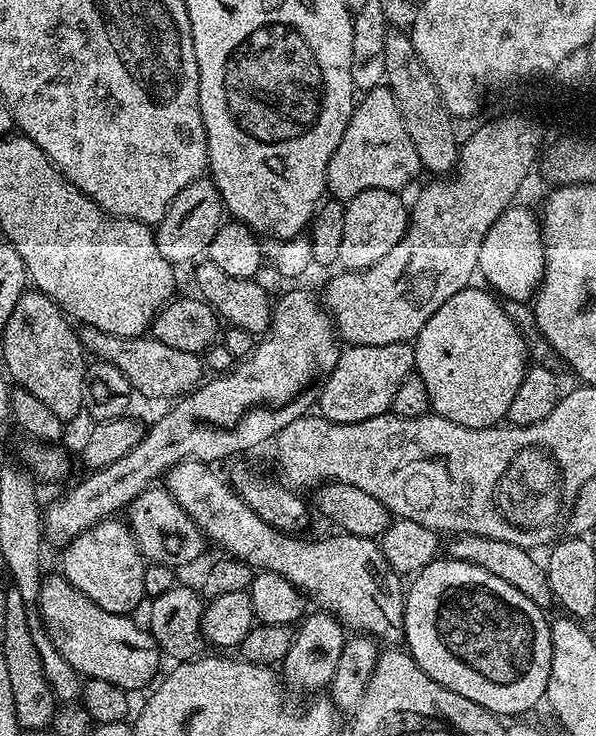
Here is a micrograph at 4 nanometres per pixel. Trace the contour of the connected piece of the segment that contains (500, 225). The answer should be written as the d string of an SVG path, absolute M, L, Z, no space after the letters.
M516 207L505 208L494 226L490 226L482 242L482 254L478 254L478 272L481 277L484 275L483 283L499 293L503 299L522 302L531 301L535 297L536 289L544 279L544 238L537 213L535 216L528 208Z

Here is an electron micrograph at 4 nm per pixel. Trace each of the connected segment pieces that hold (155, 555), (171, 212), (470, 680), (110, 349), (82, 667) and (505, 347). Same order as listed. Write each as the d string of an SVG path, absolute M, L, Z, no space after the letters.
M153 486L138 494L138 498L134 498L128 504L126 523L145 561L181 570L180 568L186 567L187 564L194 563L204 552L204 544L206 545L204 533L192 521L190 514L186 514L186 510L182 510L182 506L174 502L167 487Z
M201 178L190 182L186 190L182 190L172 199L166 214L160 223L155 225L154 235L158 254L162 254L162 258L166 258L173 266L188 263L191 265L199 261L207 253L214 234L225 220L226 209L213 180Z
M435 558L425 569L417 573L409 583L405 591L404 601L404 644L410 656L418 662L419 666L426 674L430 674L430 678L434 678L434 682L438 682L442 686L446 686L446 690L454 690L454 694L462 694L462 698L470 698L470 702L478 702L478 706L482 706L488 712L494 715L507 718L520 718L523 712L528 712L536 703L545 699L548 690L548 679L550 678L550 662L552 661L552 626L545 609L540 608L534 602L530 602L530 598L526 598L526 594L522 594L522 590L518 590L514 586L510 586L510 582L502 582L502 578L494 578L494 574L490 574L486 570L482 570L482 566L474 566L470 562L462 562L461 560L453 560L451 558Z
M87 326L81 327L78 333L80 341L84 345L84 351L89 357L116 366L129 380L129 386L133 393L151 400L162 399L168 402L173 398L188 395L193 388L201 383L202 377L200 375L206 372L205 365L199 355L188 353L182 348L175 349L166 346L148 334L115 336Z
M63 574L45 575L40 585L40 613L46 634L57 647L58 654L81 677L102 682L114 682L125 690L144 688L156 676L162 653L147 627L132 621L131 615L119 616L102 610L82 590L78 590Z
M476 287L454 294L422 326L414 341L414 371L426 382L435 415L458 426L490 428L507 417L530 361L524 336L508 317L504 304L491 291Z

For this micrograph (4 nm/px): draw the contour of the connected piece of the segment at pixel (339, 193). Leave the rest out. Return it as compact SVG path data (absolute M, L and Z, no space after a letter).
M379 86L365 91L360 97L352 109L346 134L342 134L342 142L338 150L334 150L328 167L327 191L341 202L352 200L358 194L375 188L400 190L411 176L422 172L418 151L397 112L391 90L387 86Z

